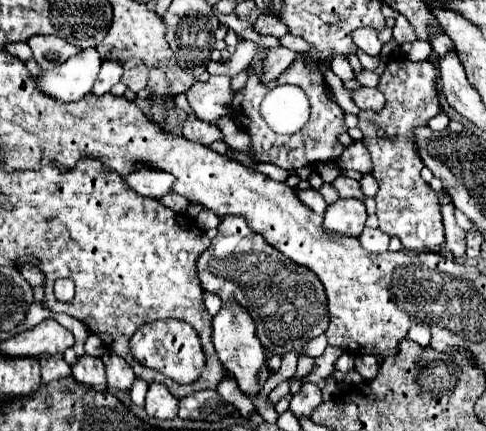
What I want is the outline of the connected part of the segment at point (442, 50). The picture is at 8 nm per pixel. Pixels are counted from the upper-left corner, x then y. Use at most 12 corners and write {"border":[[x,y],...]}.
{"border":[[445,33],[431,37],[433,51],[445,55],[453,49]]}

